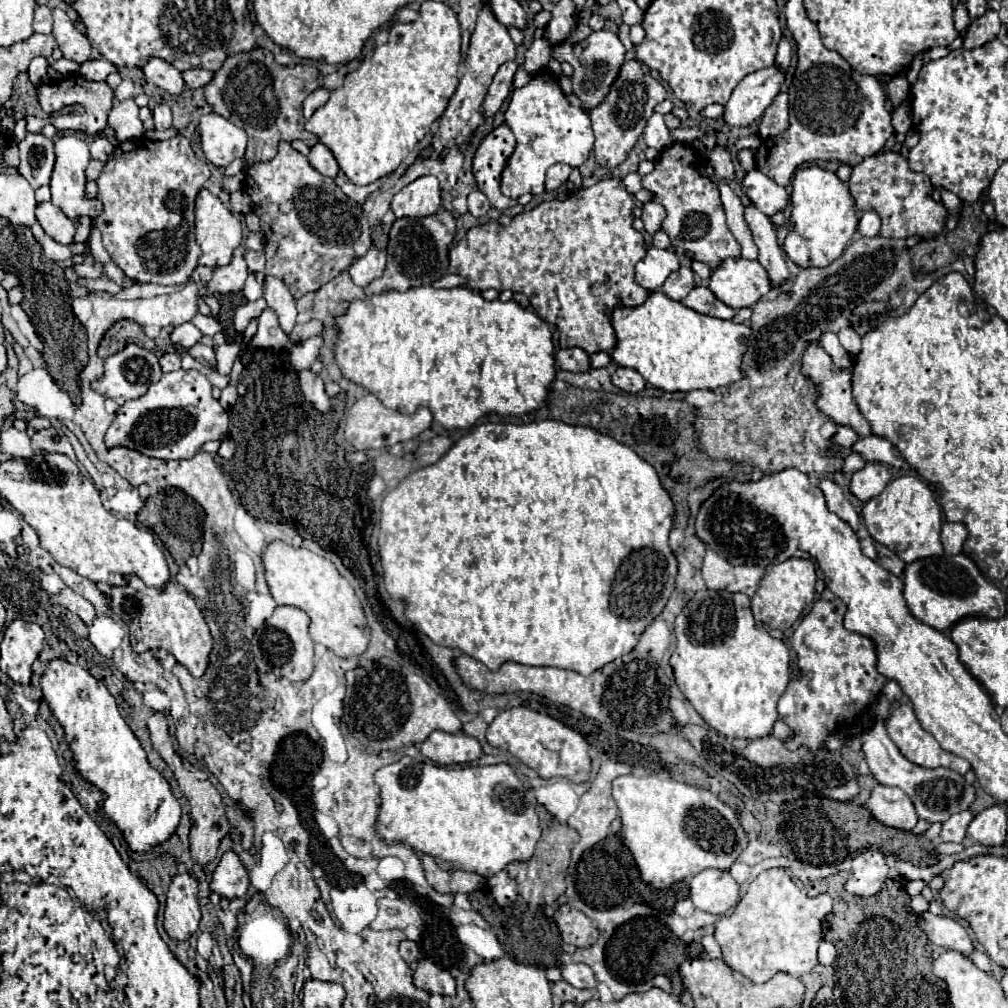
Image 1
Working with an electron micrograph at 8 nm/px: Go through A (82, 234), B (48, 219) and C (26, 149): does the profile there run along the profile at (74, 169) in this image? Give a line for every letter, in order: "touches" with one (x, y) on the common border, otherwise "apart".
A: touches (85, 215)
B: touches (63, 211)
C: touches (54, 163)

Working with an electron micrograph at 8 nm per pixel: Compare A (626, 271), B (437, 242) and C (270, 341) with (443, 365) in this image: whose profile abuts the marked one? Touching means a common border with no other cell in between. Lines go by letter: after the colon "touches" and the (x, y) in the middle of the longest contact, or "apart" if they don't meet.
A: touches (547, 322)
B: touches (398, 291)
C: apart

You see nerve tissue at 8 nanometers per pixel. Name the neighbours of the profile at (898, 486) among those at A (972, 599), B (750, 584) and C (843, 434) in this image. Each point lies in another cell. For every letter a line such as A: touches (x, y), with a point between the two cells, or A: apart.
A: touches (924, 557)
B: apart
C: apart

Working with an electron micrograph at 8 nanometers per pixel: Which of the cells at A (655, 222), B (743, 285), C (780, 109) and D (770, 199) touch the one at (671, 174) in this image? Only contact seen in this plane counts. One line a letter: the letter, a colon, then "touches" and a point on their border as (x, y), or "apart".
A: touches (664, 211)
B: touches (725, 259)
C: apart
D: apart

